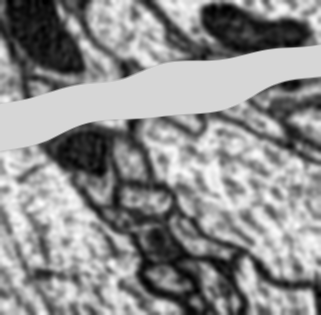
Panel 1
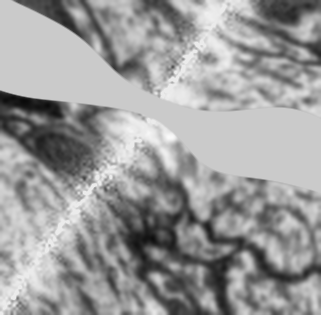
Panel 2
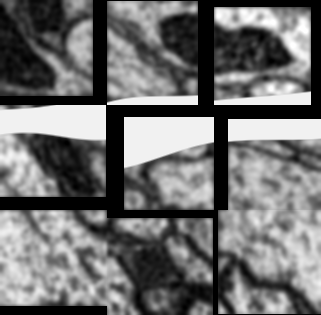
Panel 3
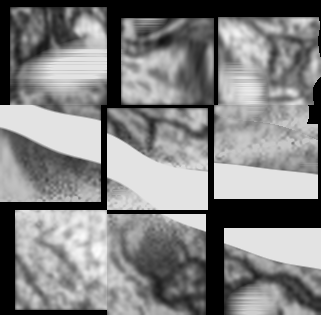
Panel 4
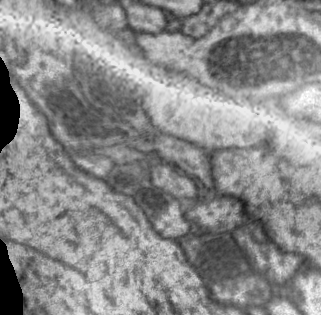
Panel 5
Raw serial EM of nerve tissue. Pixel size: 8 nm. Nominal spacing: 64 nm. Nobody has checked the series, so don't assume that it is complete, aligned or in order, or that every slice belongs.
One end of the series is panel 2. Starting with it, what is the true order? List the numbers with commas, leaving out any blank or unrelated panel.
2, 1, 3, 5, 4

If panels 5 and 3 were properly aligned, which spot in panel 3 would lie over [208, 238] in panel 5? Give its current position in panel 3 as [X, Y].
[144, 247]

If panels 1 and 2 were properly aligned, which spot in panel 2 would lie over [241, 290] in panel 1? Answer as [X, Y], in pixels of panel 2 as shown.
[237, 293]

